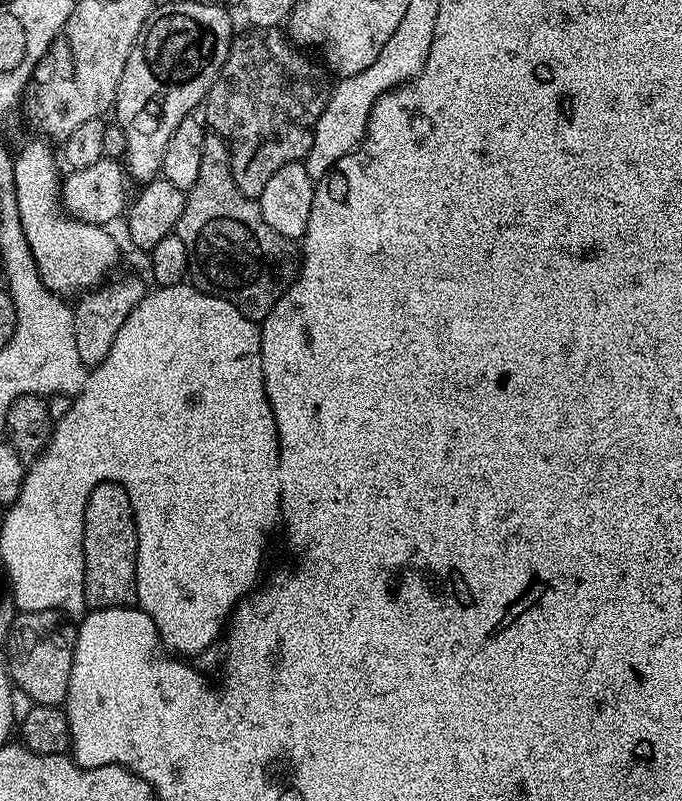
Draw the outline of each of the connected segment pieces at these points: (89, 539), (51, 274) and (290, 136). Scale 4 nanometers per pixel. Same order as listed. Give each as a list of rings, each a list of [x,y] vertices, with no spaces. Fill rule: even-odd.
[[[94,488],[83,511],[83,558],[84,558],[84,604],[92,610],[106,608],[133,607],[137,598],[136,553],[134,542],[108,542],[102,538],[102,544],[94,544],[94,538],[100,542],[104,516],[110,518],[106,502],[102,500],[102,510],[98,508],[98,490]],[[116,544],[116,546],[112,546]],[[130,550],[130,552],[128,552]]]
[[[35,139],[26,141],[13,159],[22,233],[29,243],[37,272],[49,291],[61,298],[75,297],[105,283],[104,275],[115,266],[120,248],[107,227],[87,224],[65,213],[60,199],[62,172],[56,169],[57,153],[56,156],[52,153],[53,145],[47,139]]]
[[[280,28],[247,31],[233,39],[226,62],[208,91],[206,109],[210,128],[212,123],[211,131],[228,143],[228,150],[232,154],[232,173],[238,190],[246,198],[259,201],[262,190],[266,190],[266,182],[270,182],[277,170],[282,170],[282,166],[287,164],[303,161],[307,156],[312,145],[316,119],[324,109],[326,72],[315,59],[312,61],[307,56],[307,51],[294,46]]]

